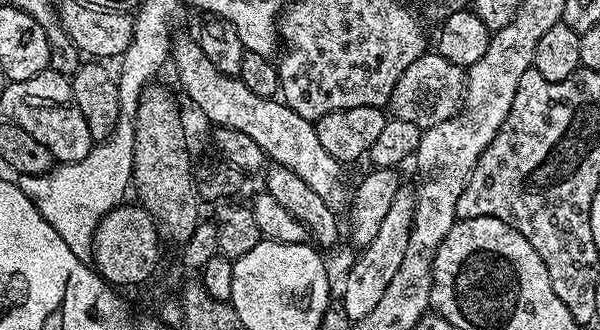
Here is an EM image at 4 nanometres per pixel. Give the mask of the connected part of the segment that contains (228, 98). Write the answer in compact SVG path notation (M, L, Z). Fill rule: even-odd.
M177 39L172 45L170 64L176 67L176 76L185 94L192 99L193 106L209 120L209 125L239 130L258 142L272 164L281 164L294 170L294 174L298 174L298 178L302 178L302 182L306 182L314 194L320 195L322 202L326 202L332 212L340 214L343 208L345 211L349 207L350 188L344 185L340 177L342 165L339 160L330 158L322 142L318 142L313 121L302 118L302 114L295 112L283 99L258 98L258 94L253 94L239 78L222 74L222 70L218 70L218 66L214 66L214 62L202 54L199 39Z

